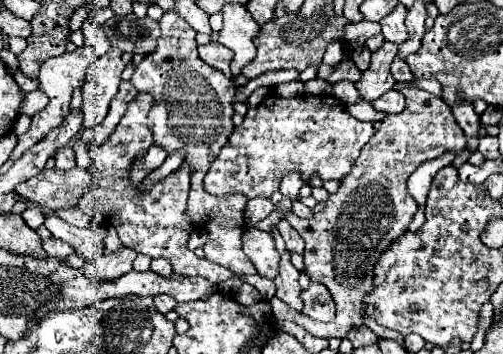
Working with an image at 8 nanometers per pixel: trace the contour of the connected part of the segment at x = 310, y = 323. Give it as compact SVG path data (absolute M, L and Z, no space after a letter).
M413 80L395 82L395 90L407 98L405 110L381 120L381 128L363 146L351 174L347 174L339 190L327 198L325 208L307 220L297 218L293 212L285 214L285 220L305 240L305 272L311 282L321 282L329 288L337 304L337 316L329 323L315 321L303 312L295 312L279 298L271 300L271 308L275 318L293 320L311 336L343 338L347 330L363 324L361 314L365 312L365 304L361 298L373 290L373 266L383 250L407 230L417 212L417 202L407 192L407 178L425 160L439 158L445 152L461 154L467 144L451 108L441 98L417 88Z

